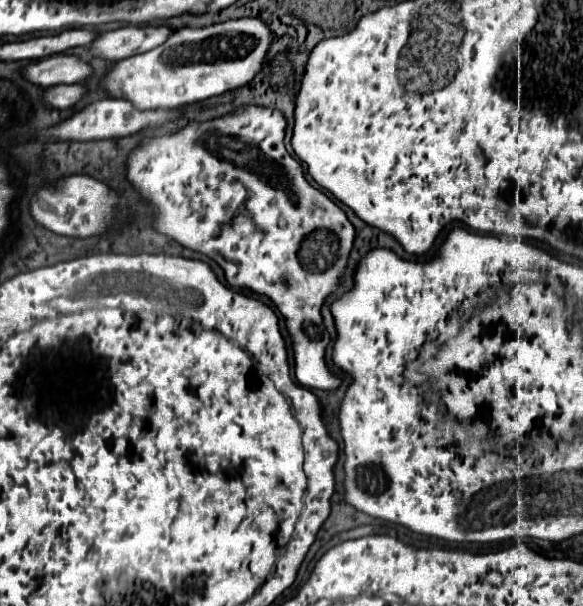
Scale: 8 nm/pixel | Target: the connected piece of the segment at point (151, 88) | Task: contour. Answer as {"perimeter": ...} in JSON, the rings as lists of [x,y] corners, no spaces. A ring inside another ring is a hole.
{"perimeter":[[[258,17],[230,19],[196,29],[184,27],[164,45],[114,63],[104,87],[112,97],[128,99],[138,109],[172,109],[198,103],[248,85],[264,69],[272,41],[272,29]]]}

